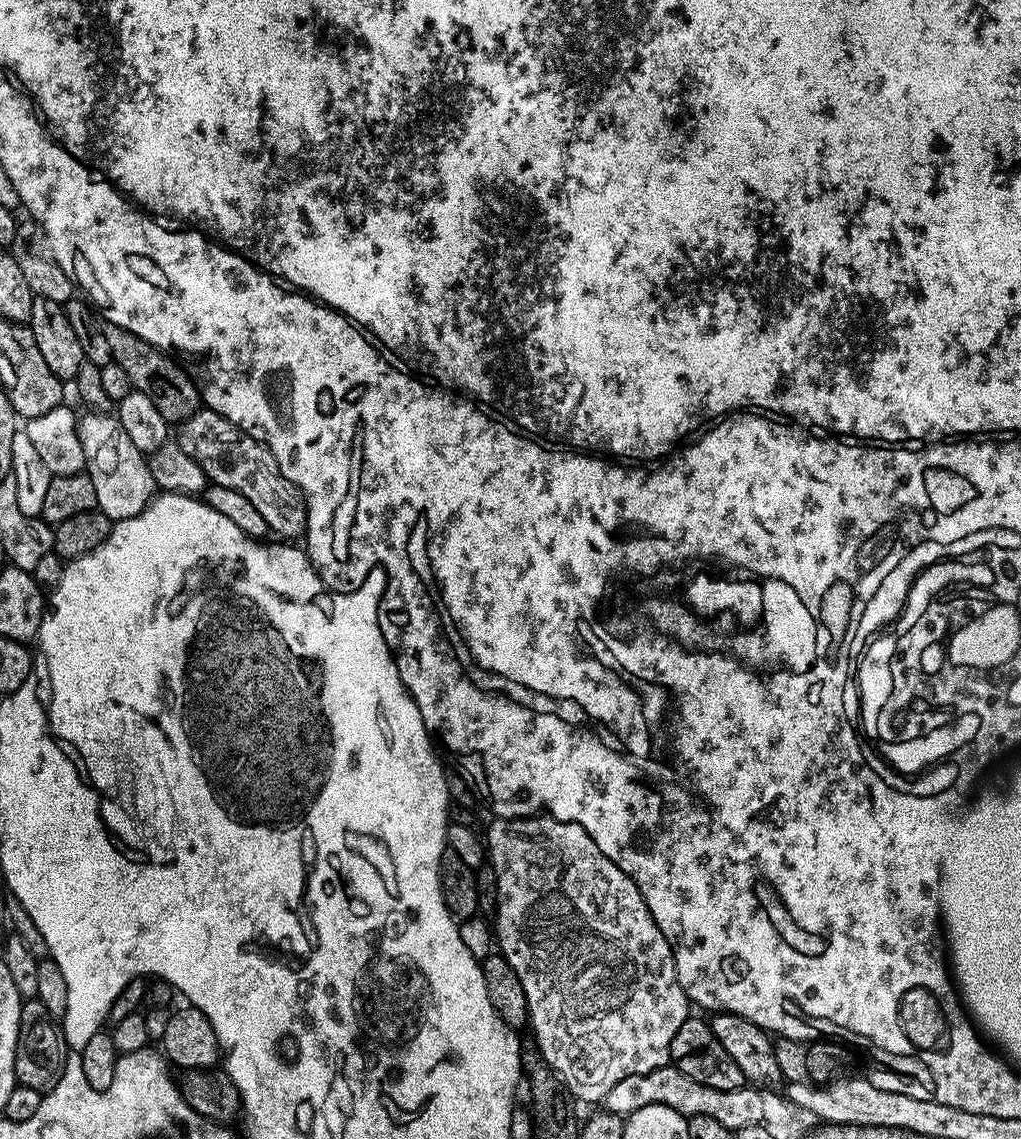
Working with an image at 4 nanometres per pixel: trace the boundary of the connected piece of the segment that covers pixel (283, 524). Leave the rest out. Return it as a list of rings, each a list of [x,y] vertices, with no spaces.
[[[201,407],[199,412],[183,420],[175,429],[174,443],[183,453],[190,454],[202,466],[212,484],[236,490],[262,514],[268,532],[277,532],[284,542],[296,542],[306,533],[308,507],[304,495],[280,472],[274,454],[264,445],[250,438],[242,429],[219,416],[211,408]]]

